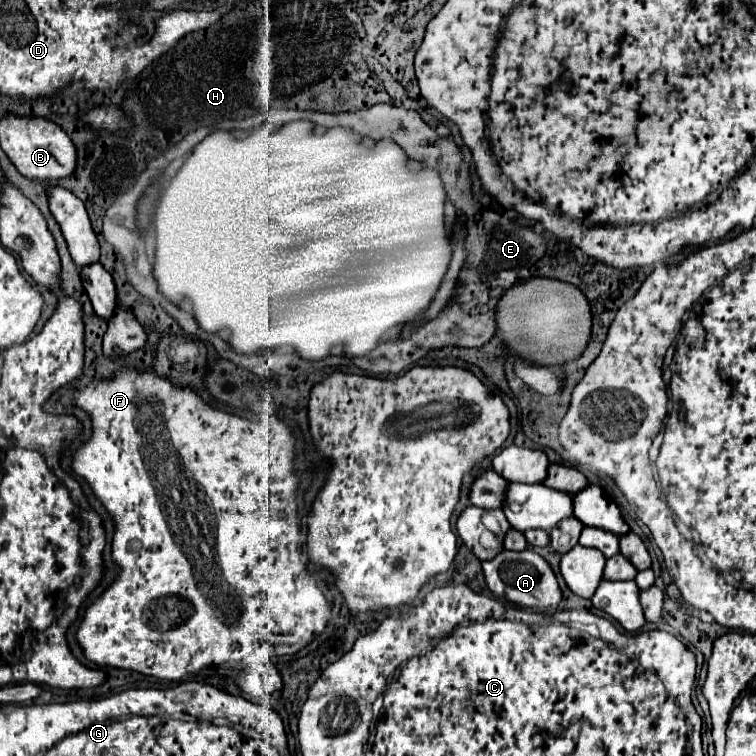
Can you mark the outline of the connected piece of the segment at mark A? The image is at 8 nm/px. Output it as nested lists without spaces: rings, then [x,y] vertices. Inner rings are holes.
[[[503,549],[495,559],[483,561],[483,573],[491,593],[497,597],[509,599],[517,607],[543,611],[543,609],[555,607],[561,601],[561,589],[559,589],[555,573],[551,571],[549,563],[531,549],[525,549],[519,553]]]

